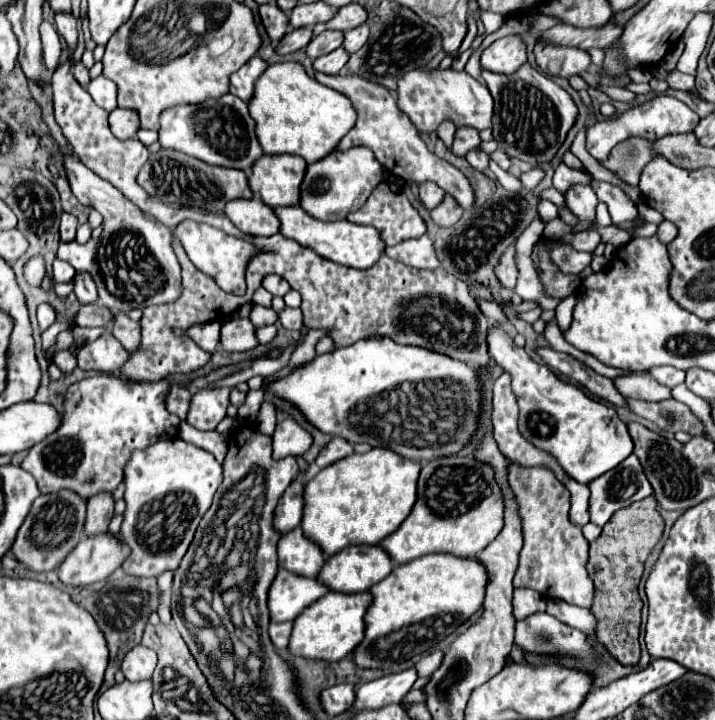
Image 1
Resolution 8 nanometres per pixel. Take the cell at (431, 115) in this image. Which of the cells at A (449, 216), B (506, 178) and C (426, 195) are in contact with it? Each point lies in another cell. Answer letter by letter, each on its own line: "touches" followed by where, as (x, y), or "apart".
A: apart
B: apart
C: apart

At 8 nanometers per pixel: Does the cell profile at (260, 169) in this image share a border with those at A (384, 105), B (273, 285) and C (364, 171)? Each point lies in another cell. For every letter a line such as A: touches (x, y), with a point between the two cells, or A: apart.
A: apart
B: apart
C: touches (300, 184)

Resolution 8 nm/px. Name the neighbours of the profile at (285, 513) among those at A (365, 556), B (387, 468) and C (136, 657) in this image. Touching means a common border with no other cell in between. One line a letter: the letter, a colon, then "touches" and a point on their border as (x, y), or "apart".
A: apart
B: touches (303, 504)
C: apart

